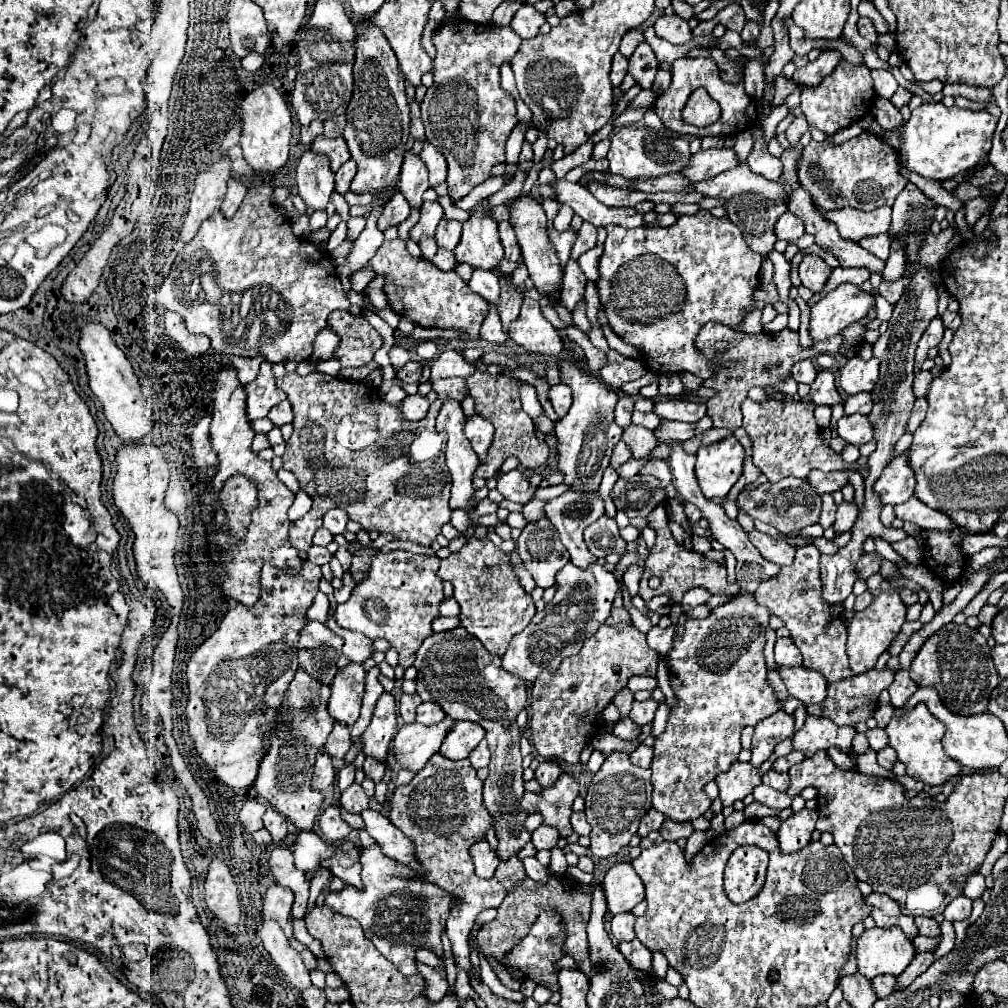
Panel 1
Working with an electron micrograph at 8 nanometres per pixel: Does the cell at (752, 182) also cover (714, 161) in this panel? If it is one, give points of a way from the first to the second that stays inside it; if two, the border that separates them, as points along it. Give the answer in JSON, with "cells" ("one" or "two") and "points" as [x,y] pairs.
{"cells":"two","points":[[695,183],[715,178],[718,174],[733,170],[738,166],[739,162]]}

